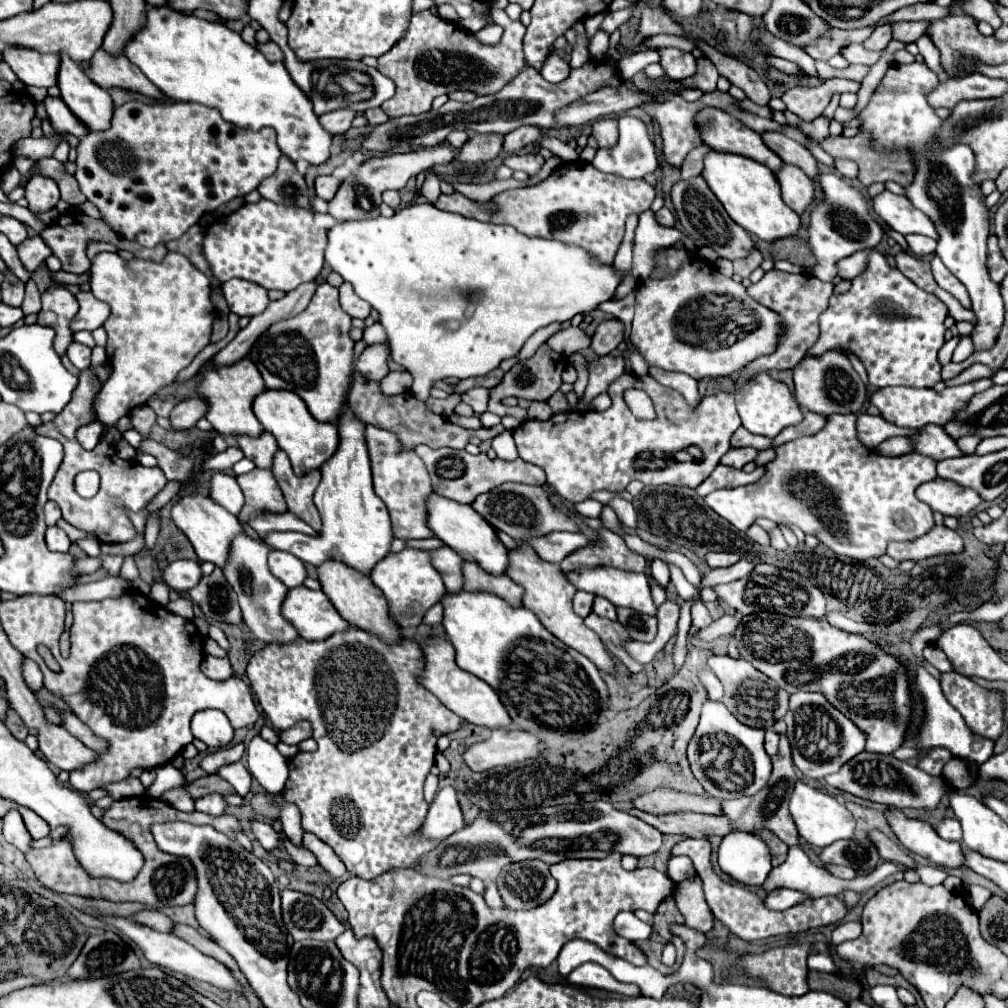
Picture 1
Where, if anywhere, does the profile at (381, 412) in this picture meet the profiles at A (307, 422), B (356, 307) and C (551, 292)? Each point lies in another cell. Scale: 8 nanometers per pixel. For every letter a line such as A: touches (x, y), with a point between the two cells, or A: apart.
A: apart
B: apart
C: touches (417, 398)

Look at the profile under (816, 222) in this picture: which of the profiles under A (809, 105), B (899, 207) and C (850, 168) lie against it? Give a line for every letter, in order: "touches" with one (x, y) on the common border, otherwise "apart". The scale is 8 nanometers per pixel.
A: apart
B: touches (875, 214)
C: touches (842, 175)

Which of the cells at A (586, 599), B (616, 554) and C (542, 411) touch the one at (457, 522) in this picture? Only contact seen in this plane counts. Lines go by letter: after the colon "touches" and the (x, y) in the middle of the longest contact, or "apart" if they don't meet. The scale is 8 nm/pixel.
A: apart
B: apart
C: apart

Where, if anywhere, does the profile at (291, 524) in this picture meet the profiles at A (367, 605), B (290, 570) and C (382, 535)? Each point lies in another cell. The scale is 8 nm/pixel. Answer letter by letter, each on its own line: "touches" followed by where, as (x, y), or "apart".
A: apart
B: apart
C: touches (291, 531)

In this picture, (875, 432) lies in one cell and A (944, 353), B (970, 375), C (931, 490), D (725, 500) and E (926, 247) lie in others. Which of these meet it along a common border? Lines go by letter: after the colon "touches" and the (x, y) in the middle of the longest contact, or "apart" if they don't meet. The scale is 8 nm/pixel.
A: apart
B: apart
C: apart
D: touches (858, 437)
E: apart

